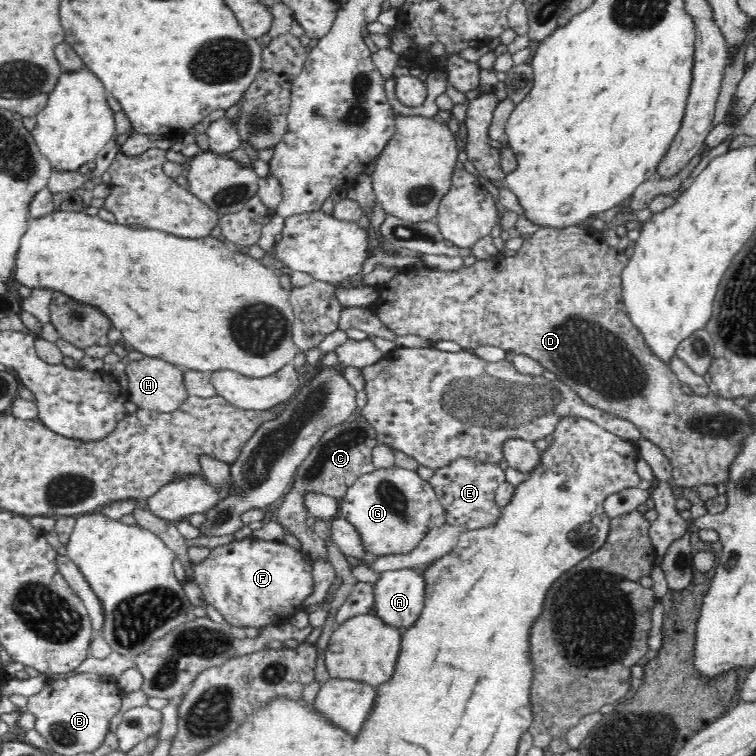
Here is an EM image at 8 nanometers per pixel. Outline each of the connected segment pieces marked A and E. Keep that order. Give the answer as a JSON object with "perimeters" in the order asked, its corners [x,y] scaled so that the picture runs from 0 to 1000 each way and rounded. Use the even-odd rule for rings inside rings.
{"perimeters":[[[[542,751],[500,757],[500,767],[491,772],[491,782],[493,783],[492,812],[508,828],[522,831],[532,837],[548,825],[556,812],[561,776],[557,758]]],[[[603,604],[587,616],[575,619],[566,632],[566,640],[587,675],[589,690],[614,701],[627,701],[646,697],[661,685],[664,673],[656,663],[655,648],[667,635],[667,622],[659,614]]]]}

